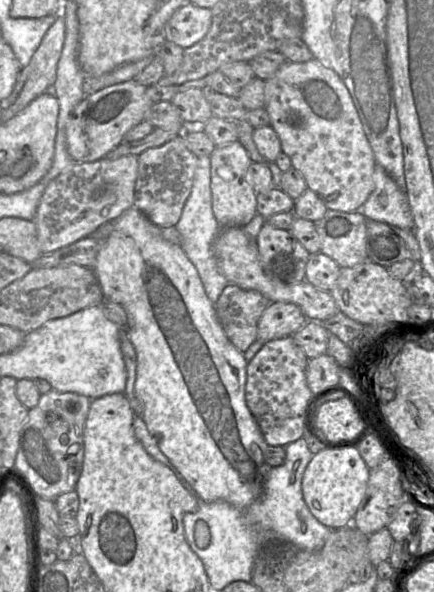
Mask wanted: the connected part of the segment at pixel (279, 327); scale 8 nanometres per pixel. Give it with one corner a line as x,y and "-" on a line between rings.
273,302
263,311
257,324
257,339
263,342
292,336
306,322
301,309
292,303

